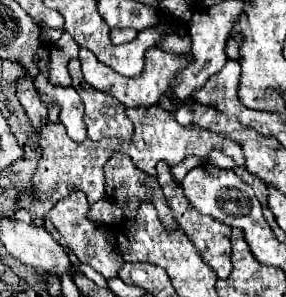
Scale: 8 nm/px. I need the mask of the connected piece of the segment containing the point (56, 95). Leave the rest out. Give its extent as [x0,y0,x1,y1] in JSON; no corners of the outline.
[35,54,87,142]

